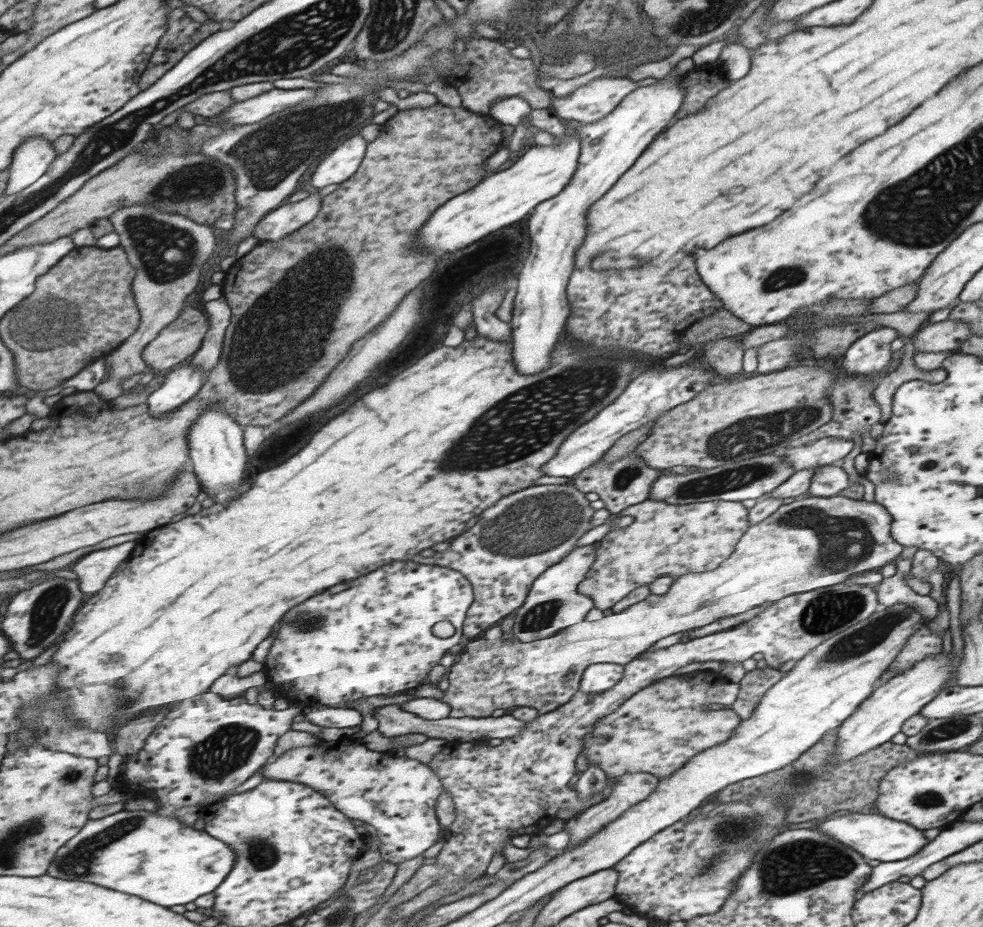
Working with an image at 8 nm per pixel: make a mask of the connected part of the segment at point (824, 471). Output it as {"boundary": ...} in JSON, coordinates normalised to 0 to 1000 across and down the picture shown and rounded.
{"boundary":[[[854,501],[841,502],[828,509],[823,532],[826,533],[826,536],[842,537],[852,534],[856,529],[863,526],[866,521],[863,511],[859,509]]]}

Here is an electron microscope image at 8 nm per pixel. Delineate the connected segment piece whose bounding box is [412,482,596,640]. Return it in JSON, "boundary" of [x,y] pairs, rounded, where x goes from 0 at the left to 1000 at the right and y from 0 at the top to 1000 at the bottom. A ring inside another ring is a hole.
{"boundary":[[[581,520],[573,523],[543,523],[532,530],[514,535],[507,543],[495,548],[490,556],[485,557],[480,570],[459,583],[454,595],[446,595],[440,601],[421,600],[425,608],[448,609],[465,614],[482,632],[483,647],[479,652],[478,660],[472,672],[472,686],[481,690],[498,676],[511,671],[519,662],[523,662],[539,639],[542,628],[560,611],[568,608],[573,602],[591,589],[589,583],[602,570],[606,570],[603,559],[606,544],[602,544],[602,535],[598,531],[587,528]]]}

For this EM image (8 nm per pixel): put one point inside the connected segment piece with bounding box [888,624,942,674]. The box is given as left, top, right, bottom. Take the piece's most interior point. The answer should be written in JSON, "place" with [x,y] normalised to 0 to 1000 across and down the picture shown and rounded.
{"place":[939,695]}

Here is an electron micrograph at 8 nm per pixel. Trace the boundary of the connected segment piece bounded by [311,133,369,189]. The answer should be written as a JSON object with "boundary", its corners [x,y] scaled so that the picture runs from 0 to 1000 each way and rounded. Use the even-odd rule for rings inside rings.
{"boundary":[[[366,143],[352,150],[322,179],[316,190],[318,201],[334,203],[340,197],[348,198],[358,193],[372,170],[374,156]]]}

